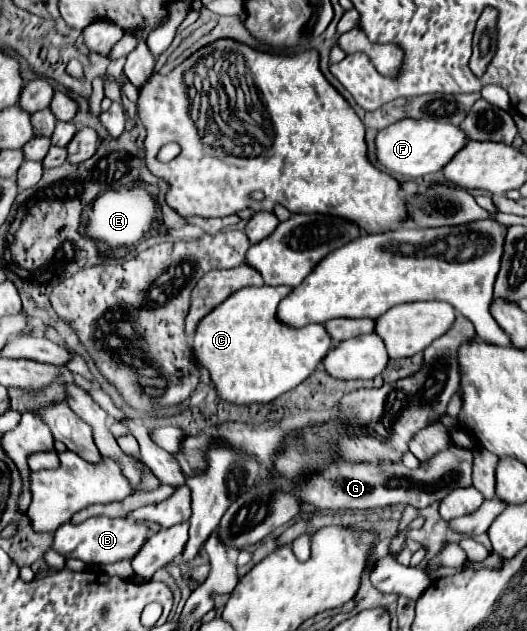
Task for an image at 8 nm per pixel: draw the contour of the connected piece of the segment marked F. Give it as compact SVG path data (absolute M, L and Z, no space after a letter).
M402 120L380 130L376 136L380 164L392 174L408 178L440 172L454 158L454 154L466 146L466 142L468 136L464 134L464 130L448 122L434 122L434 120Z

